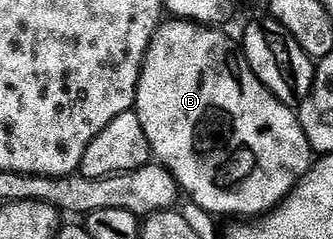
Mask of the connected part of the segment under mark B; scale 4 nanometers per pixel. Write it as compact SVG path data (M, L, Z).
M165 19L157 29L157 34L151 39L149 50L145 52L145 62L141 68L141 78L137 88L137 104L135 112L139 123L143 123L143 131L147 131L147 143L150 154L155 158L156 164L163 165L171 171L171 175L177 180L180 192L185 193L201 209L209 213L235 213L239 219L251 219L256 215L263 215L270 209L280 204L286 196L304 177L310 167L313 166L315 154L309 146L307 135L301 126L300 116L290 106L278 99L263 82L251 71L244 52L225 33L220 33L220 28L210 27L195 21L184 19Z

